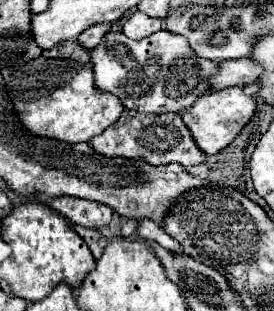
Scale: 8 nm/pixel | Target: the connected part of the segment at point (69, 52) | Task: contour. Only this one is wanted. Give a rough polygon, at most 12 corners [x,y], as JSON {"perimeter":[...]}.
{"perimeter":[[58,42],[44,50],[48,58],[88,62],[90,50],[80,42]]}

